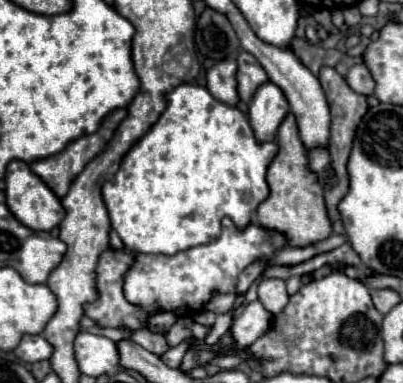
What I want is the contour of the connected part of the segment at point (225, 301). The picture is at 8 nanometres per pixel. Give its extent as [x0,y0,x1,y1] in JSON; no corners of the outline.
[204,291,234,313]

